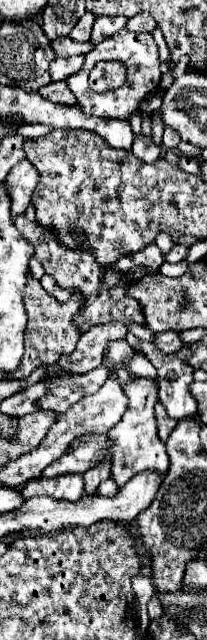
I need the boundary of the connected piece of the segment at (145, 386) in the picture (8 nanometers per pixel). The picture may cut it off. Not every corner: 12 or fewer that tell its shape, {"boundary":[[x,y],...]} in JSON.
{"boundary":[[151,379],[123,387],[129,399],[111,427],[111,477],[167,473]]}

